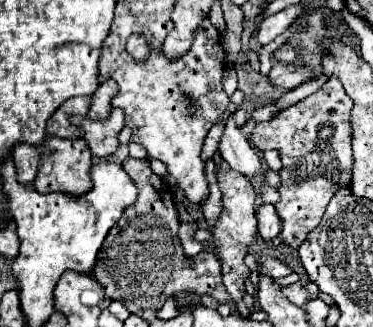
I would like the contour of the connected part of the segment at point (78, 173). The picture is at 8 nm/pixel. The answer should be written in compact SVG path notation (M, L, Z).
M47 137L47 141L41 145L41 151L43 155L41 155L41 165L39 165L39 175L35 179L35 189L39 193L67 193L67 195L79 197L91 191L93 181L91 181L89 169L93 161L91 161L91 151L85 139L69 141L69 139L59 139L59 137Z

